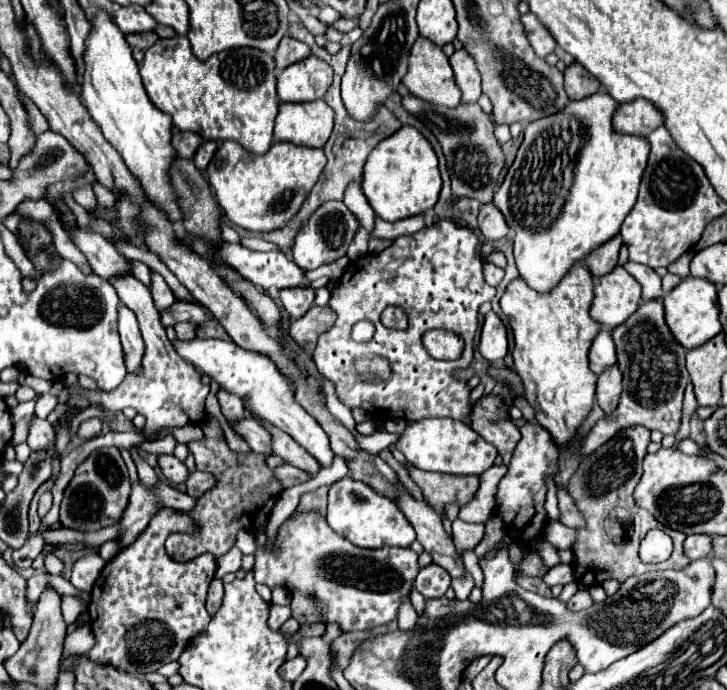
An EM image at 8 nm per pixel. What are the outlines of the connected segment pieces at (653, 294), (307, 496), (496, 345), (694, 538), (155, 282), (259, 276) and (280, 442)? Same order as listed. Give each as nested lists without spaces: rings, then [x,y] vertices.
[[[627,261],[625,271],[631,277],[635,277],[635,281],[639,281],[639,285],[641,285],[641,301],[651,301],[651,299],[661,299],[663,297],[661,277],[651,267]]]
[[[319,487],[311,493],[303,493],[297,511],[305,511],[305,509],[319,509],[321,513],[325,513],[327,507],[327,487]]]
[[[489,311],[485,315],[485,321],[483,321],[483,329],[481,329],[481,337],[479,337],[479,353],[495,363],[495,361],[501,361],[505,355],[507,355],[507,329],[505,325],[501,323],[501,319]]]
[[[687,535],[683,543],[683,551],[687,553],[691,561],[707,557],[711,555],[711,537],[709,535]]]
[[[151,271],[151,285],[149,285],[149,289],[151,289],[151,295],[153,295],[155,307],[157,307],[159,311],[167,309],[167,307],[175,301],[173,291],[169,289],[169,285],[165,283],[165,279],[163,279],[157,271]]]
[[[225,243],[223,249],[219,249],[219,257],[259,289],[311,287],[311,281],[305,277],[305,271],[299,269],[281,251],[259,253],[243,245]]]
[[[265,423],[265,427],[273,435],[273,453],[279,455],[285,463],[291,463],[293,467],[307,471],[311,477],[321,471],[321,465],[311,457],[311,453],[307,453],[299,443],[295,443],[287,433],[273,427],[271,423]]]

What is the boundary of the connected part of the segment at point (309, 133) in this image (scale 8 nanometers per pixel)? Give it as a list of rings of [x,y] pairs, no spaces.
[[[309,101],[309,103],[281,103],[279,113],[275,119],[275,141],[289,141],[295,145],[305,145],[305,147],[323,147],[331,135],[333,129],[333,109],[323,101]]]

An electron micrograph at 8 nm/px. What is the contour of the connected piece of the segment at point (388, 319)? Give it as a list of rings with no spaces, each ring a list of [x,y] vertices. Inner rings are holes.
[[[387,307],[380,319],[383,321],[383,325],[389,329],[407,329],[408,327],[408,317],[405,315],[405,311],[399,307]]]

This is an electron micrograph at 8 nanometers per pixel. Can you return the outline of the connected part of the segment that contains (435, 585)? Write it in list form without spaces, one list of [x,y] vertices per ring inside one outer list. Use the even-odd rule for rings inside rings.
[[[431,563],[431,565],[425,567],[425,569],[421,569],[421,571],[417,573],[417,577],[415,577],[415,589],[417,589],[425,599],[443,597],[445,591],[449,589],[449,585],[451,585],[451,575],[449,575],[443,567],[439,567],[439,565],[435,565],[435,563]]]

